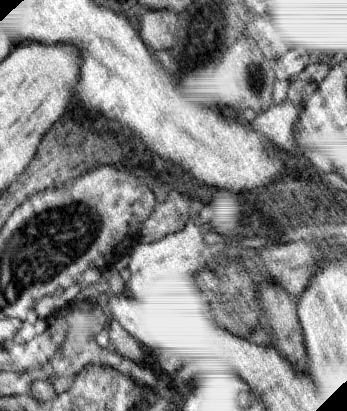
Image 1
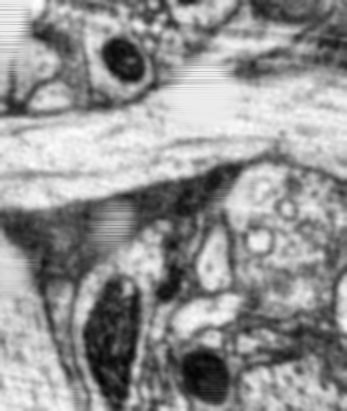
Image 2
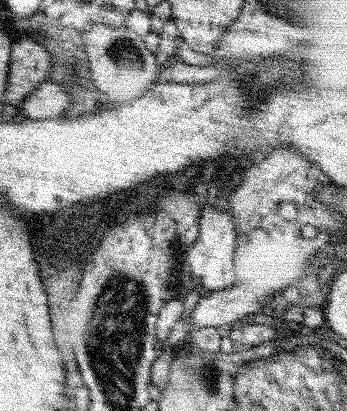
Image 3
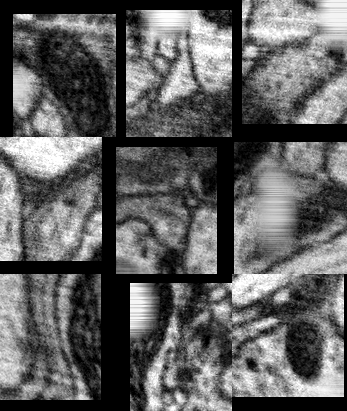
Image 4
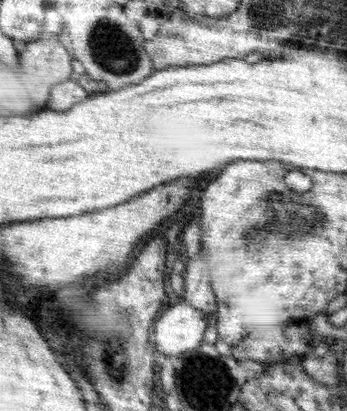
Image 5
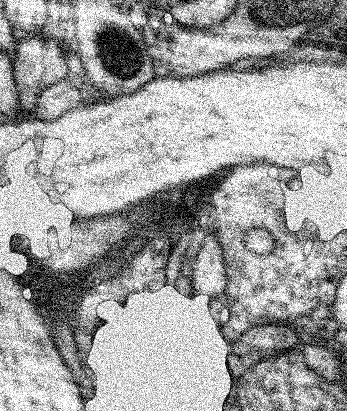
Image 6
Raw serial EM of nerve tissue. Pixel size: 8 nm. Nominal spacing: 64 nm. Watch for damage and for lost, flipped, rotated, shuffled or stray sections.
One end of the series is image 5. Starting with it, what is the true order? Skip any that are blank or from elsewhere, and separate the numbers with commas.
5, 6, 2, 3, 1, 4

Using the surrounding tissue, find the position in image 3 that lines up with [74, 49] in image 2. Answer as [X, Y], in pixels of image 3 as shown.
[72, 47]

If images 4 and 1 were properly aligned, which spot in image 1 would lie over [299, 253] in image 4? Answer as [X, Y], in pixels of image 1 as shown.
[217, 325]

